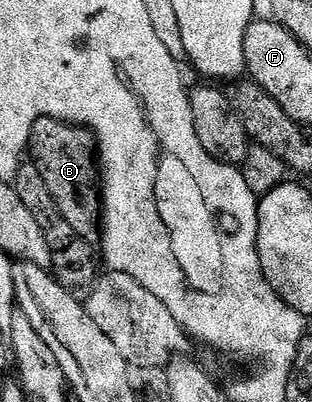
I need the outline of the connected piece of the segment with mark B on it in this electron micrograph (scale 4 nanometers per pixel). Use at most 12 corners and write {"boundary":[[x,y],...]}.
{"boundary":[[42,117],[29,157],[65,223],[101,237],[95,134]]}

